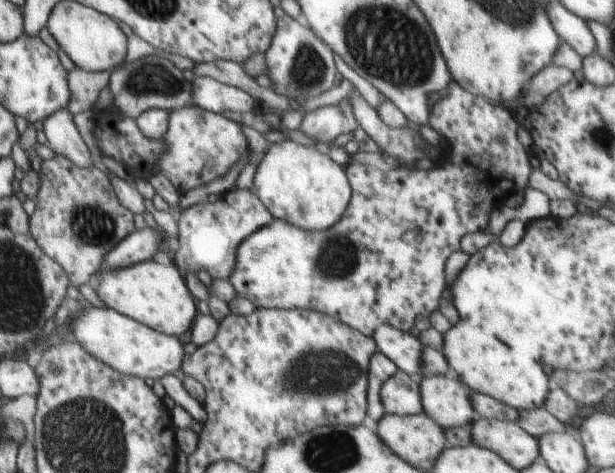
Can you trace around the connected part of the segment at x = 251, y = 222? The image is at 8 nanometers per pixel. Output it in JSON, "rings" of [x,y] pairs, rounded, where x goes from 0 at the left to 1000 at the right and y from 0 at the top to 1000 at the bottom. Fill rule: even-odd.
{"rings":[[[379,395],[354,412],[350,427],[324,427],[286,455],[288,512],[280,516],[280,554],[296,575],[332,571],[345,590],[369,590],[384,560],[384,524],[410,490],[434,480],[446,461],[408,400]]]}

